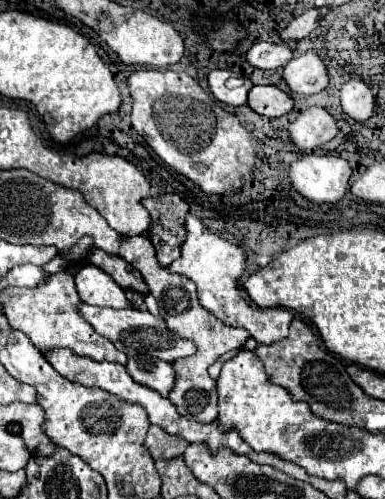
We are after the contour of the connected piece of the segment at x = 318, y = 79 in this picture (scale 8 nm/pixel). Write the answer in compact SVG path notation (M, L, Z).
M314 52L292 58L284 66L284 80L296 94L318 94L328 86L326 66Z

